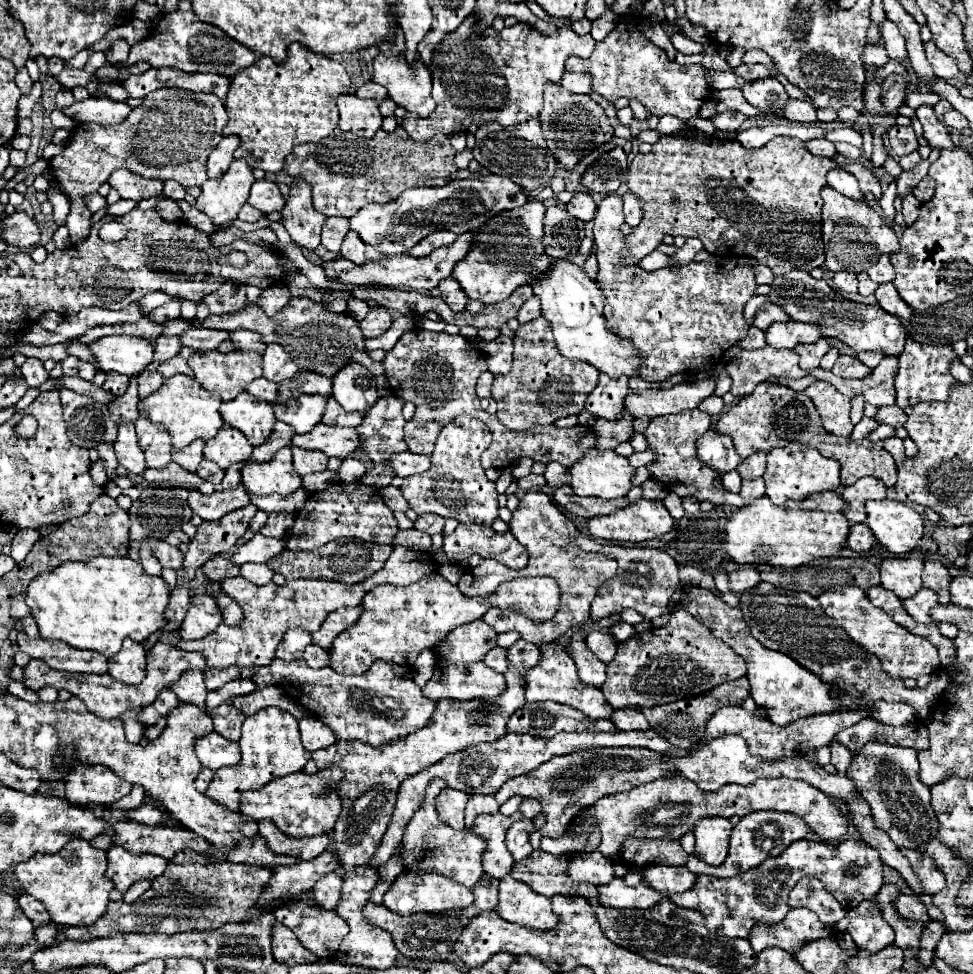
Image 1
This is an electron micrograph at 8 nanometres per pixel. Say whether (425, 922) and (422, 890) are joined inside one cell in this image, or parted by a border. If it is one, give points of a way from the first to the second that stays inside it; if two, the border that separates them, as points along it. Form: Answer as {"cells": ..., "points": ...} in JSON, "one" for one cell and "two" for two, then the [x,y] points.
{"cells":"two","points":[[382,905],[400,916],[411,916],[422,912],[444,913],[447,911],[460,911],[472,906]]}

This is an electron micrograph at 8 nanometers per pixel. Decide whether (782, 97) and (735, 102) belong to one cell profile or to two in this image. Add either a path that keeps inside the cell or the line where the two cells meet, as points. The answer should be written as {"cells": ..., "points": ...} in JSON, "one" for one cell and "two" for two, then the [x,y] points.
{"cells":"two","points":[[740,88],[740,90],[742,90],[742,94],[744,94],[744,98],[746,98],[746,102],[760,110],[763,110],[764,114]]}

